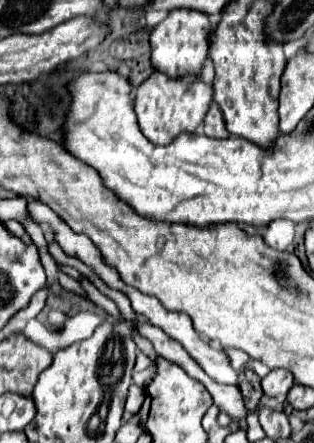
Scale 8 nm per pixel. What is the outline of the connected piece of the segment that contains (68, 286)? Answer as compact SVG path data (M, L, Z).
M58 271L58 274L60 276L59 283L65 290L88 297L86 292L84 291L84 289L81 287L81 285L79 284L77 280L69 277L62 271Z

